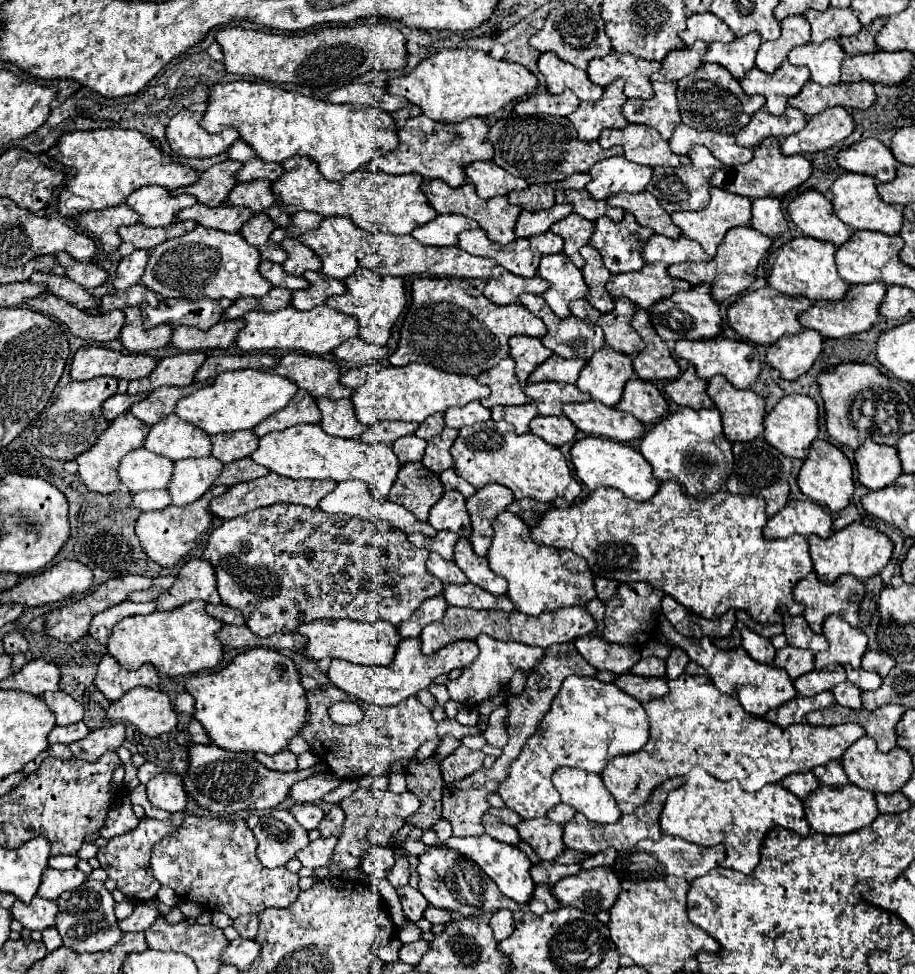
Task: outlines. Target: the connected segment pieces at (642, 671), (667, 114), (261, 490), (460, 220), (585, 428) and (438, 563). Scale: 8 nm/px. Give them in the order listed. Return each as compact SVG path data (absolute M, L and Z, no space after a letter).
M644 658L632 670L632 674L646 676L646 678L664 678L666 676L666 662L660 658Z
M652 82L654 98L650 100L626 100L622 112L632 124L646 124L662 134L662 138L670 138L674 128L682 122L676 98L674 82Z
M270 472L264 478L258 478L252 482L242 482L242 484L228 488L226 494L222 494L210 502L210 510L212 510L212 514L216 514L222 520L232 520L232 518L242 516L250 510L272 506L278 502L290 502L290 504L302 504L308 508L316 508L320 504L320 500L326 494L330 494L334 488L336 488L334 480L292 480L292 478Z
M440 214L432 222L416 228L412 236L428 246L452 246L458 244L458 234L478 228L476 220L458 214Z
M594 400L584 404L566 404L564 414L574 422L578 430L616 442L630 442L646 432L644 424L636 416Z
M430 552L426 568L430 568L430 572L446 584L466 584L468 582L466 574L454 562L448 562L448 560L444 560L442 556L438 556L434 552Z

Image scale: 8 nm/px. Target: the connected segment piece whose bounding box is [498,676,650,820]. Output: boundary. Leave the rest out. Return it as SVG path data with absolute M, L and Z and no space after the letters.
M568 676L548 714L538 724L536 734L526 742L520 756L510 764L506 780L498 794L504 804L522 818L542 818L560 802L552 784L552 774L560 766L582 768L600 774L616 756L634 754L650 738L650 722L640 700L622 692L616 684L602 682L594 676Z

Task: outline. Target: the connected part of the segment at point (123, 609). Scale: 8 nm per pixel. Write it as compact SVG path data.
M122 602L118 606L106 608L104 612L96 614L92 624L90 624L90 636L94 636L98 642L106 644L108 636L114 628L116 622L120 622L126 616L136 616L136 614L152 614L156 612L156 602L146 602L146 604L136 604L136 602Z

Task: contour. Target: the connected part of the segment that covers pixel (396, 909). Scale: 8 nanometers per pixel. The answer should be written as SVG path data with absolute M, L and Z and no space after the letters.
M378 880L378 882L376 882L376 890L378 890L378 894L384 898L384 902L388 904L388 912L390 912L390 916L392 916L392 922L394 922L398 928L402 928L402 924L404 924L404 912L402 912L400 898L398 898L396 890L390 886L388 880Z

